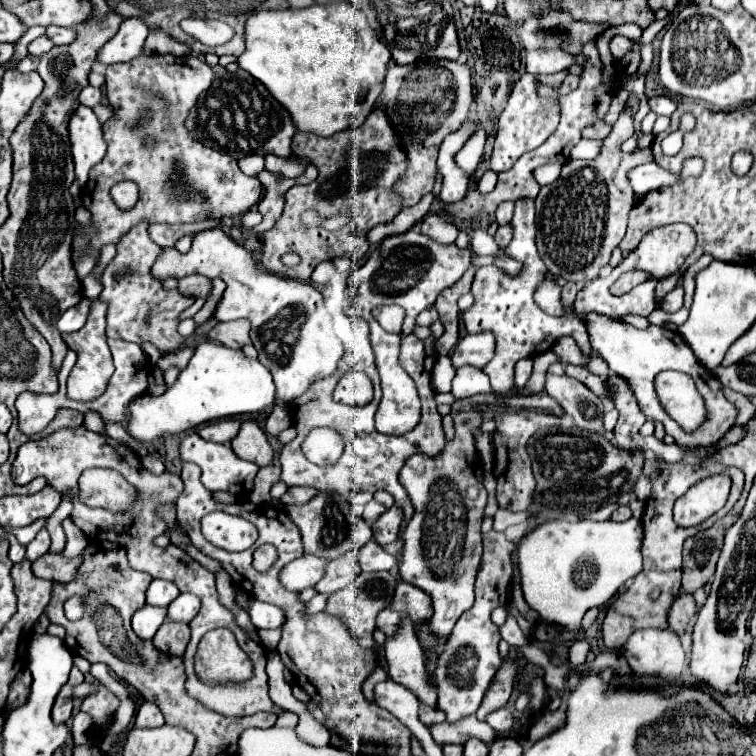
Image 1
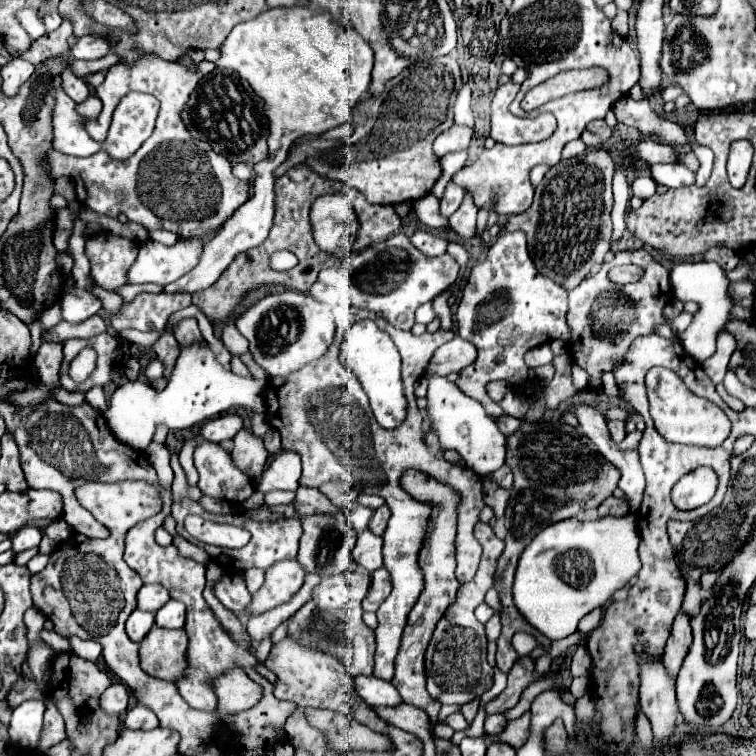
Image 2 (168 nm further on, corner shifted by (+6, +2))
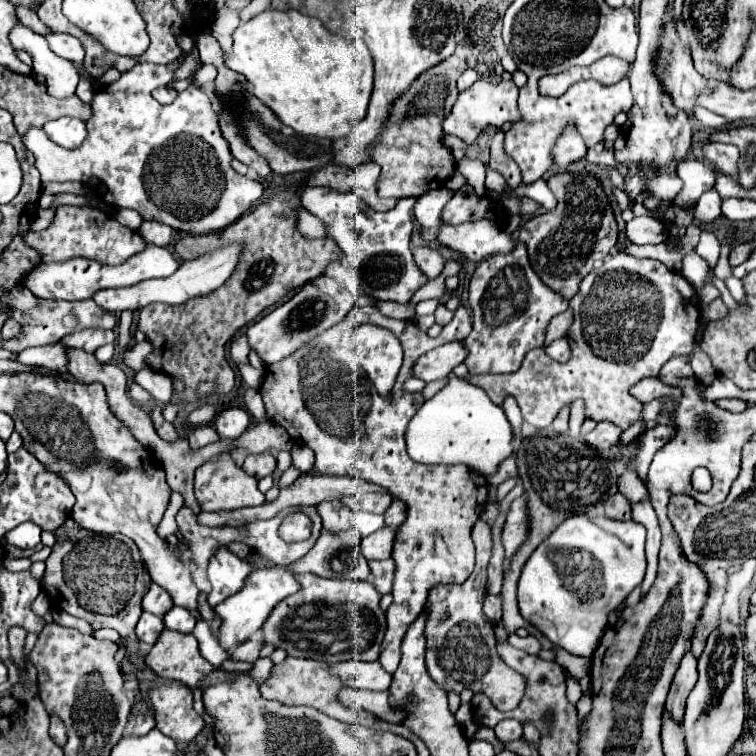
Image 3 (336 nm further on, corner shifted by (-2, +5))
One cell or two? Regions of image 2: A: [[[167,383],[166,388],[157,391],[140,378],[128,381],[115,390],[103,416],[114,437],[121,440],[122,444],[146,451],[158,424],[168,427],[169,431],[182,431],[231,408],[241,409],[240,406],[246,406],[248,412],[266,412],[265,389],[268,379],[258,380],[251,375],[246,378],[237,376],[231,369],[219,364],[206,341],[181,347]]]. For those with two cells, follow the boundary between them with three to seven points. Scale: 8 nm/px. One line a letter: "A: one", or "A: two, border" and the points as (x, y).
A: one

